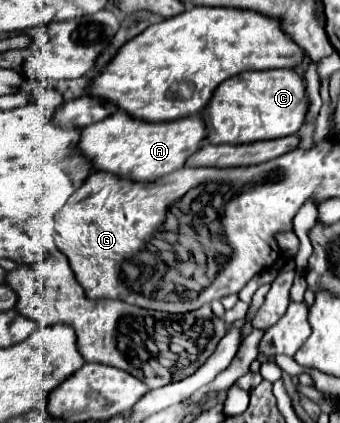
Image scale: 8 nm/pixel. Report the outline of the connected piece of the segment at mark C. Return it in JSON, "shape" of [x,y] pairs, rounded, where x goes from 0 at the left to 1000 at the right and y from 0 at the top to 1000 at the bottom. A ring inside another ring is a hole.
{"shape":[[[865,163],[724,168],[665,187],[594,262],[612,286],[612,338],[729,338],[765,329],[812,329],[871,314],[906,267],[912,234],[894,187]]]}

